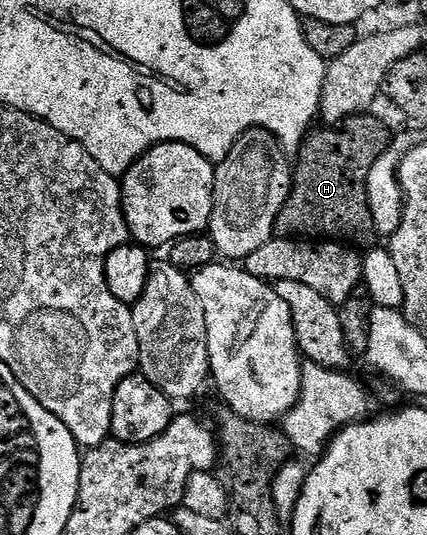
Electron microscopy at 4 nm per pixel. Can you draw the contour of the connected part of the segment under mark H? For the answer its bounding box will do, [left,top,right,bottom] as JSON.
[275,115,392,250]

